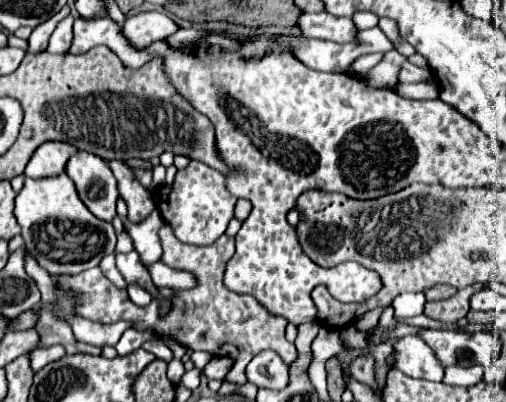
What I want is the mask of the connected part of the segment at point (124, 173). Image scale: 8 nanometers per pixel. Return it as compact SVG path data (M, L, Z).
M111 160L109 162L109 168L113 170L117 182L119 182L119 194L123 196L123 200L127 202L127 220L133 222L133 224L139 224L143 222L143 218L147 218L153 210L155 210L155 204L151 200L151 194L147 188L143 188L129 166L125 166L121 160Z

